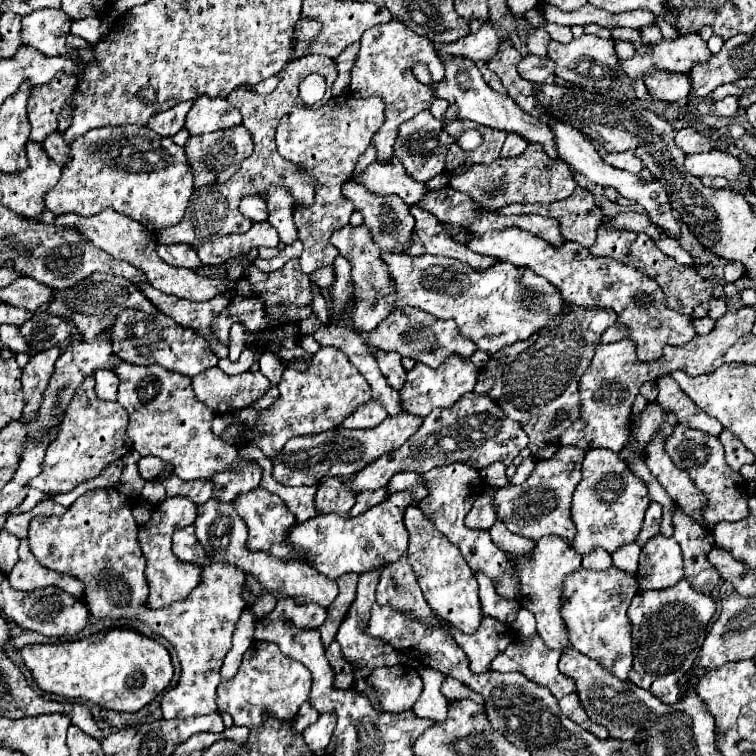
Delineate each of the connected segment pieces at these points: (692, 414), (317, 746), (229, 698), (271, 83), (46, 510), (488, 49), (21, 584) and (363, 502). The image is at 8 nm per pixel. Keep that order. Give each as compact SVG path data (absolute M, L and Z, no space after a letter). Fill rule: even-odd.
M661 376L657 378L657 386L659 386L657 402L661 404L661 408L673 412L681 426L703 430L711 436L721 434L723 424L717 422L713 416L701 412L701 408L693 404L693 400L677 386L677 382L673 382L669 376Z
M323 714L313 726L309 726L307 730L303 730L303 738L305 738L307 746L309 746L315 754L325 752L329 740L331 740L331 734L333 734L335 724L337 724L337 716L333 716L333 714Z
M255 640L245 652L237 676L233 680L221 680L217 688L217 706L219 712L229 712L237 726L253 730L263 722L265 712L281 720L293 718L301 704L309 698L309 684L313 684L313 678L305 666L297 660L289 660L277 644Z
M275 74L275 76L267 78L267 80L261 80L259 84L251 84L251 90L257 92L257 94L263 94L263 96L265 96L265 94L269 94L269 92L273 92L273 90L277 88L279 80L281 80L281 74Z
M43 500L37 504L37 516L49 516L49 514L63 514L67 508L63 508L61 504L57 502L51 502L51 500Z
M483 22L477 34L469 34L463 40L457 40L453 44L447 44L445 48L439 48L439 58L449 60L457 56L457 58L469 58L473 62L479 62L479 60L487 62L491 60L491 56L497 54L497 48L499 48L497 30L491 26L491 22Z
M27 538L21 540L19 562L15 564L15 568L11 570L11 574L7 578L15 590L23 590L23 592L57 586L57 588L69 592L77 600L83 600L83 596L85 596L85 584L81 584L81 580L77 580L75 576L53 572L53 570L41 566L37 562L37 558L31 554Z
M385 488L381 490L375 490L375 492L359 492L357 494L357 504L349 510L349 516L359 516L363 512L367 512L369 508L381 504L383 500L387 500L389 492L385 492Z

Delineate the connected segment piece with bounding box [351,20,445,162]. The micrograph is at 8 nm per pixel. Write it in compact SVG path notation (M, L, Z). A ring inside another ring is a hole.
M389 20L385 24L373 26L361 38L359 56L351 72L351 96L357 96L357 98L381 96L385 100L385 124L377 130L377 136L373 136L373 144L377 146L377 160L389 162L389 158L393 156L393 142L397 138L399 124L405 120L411 120L421 110L429 110L435 100L433 88L429 88L427 84L421 84L413 76L411 66L415 62L427 64L432 79L444 77L444 66L437 57L433 42L429 42L425 36L417 36L399 20Z

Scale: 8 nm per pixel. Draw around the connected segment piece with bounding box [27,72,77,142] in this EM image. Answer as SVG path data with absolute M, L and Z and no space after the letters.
M61 72L59 76L53 76L49 84L33 88L27 104L33 142L43 142L47 134L57 130L57 116L69 94L75 90L75 86L77 86L77 76Z

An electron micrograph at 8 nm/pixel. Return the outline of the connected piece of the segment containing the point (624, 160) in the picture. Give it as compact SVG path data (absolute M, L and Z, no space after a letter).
M609 152L605 158L603 158L607 164L615 166L615 168L621 168L621 170L627 170L627 172L633 172L645 180L651 180L651 172L645 168L645 164L633 154L633 152Z

